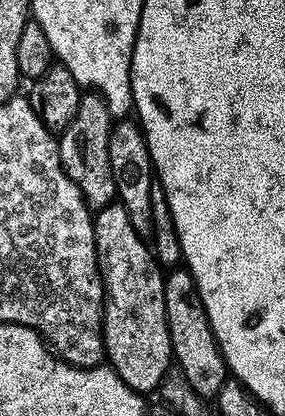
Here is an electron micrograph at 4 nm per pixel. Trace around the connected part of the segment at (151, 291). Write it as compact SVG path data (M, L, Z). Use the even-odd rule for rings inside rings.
M118 203L106 205L94 214L95 250L99 260L99 274L103 276L103 351L110 368L134 393L154 394L163 377L173 365L169 343L169 323L165 319L165 295L163 294L164 270L155 260L148 242L129 223L129 214Z

